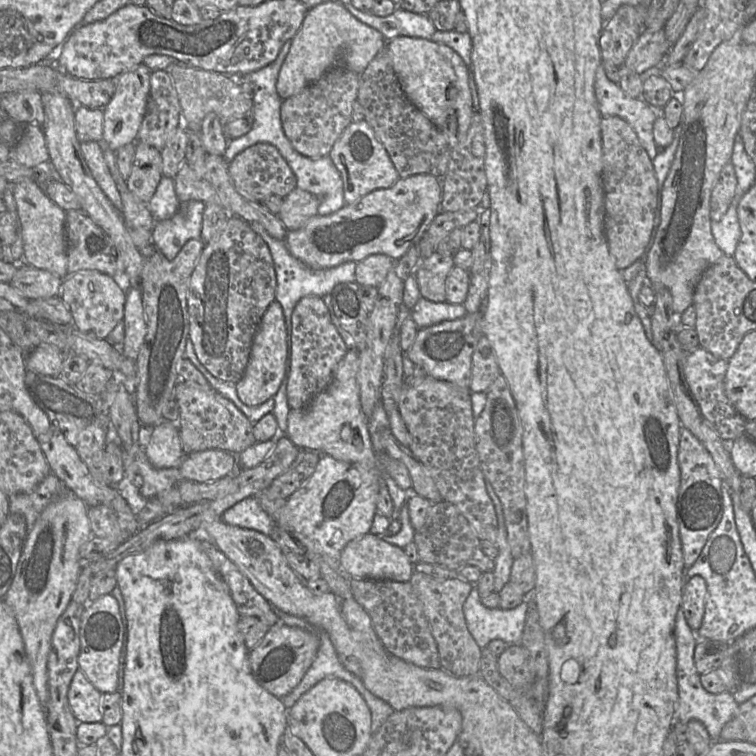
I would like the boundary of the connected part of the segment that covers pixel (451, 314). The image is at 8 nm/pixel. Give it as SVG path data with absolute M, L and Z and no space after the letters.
M420 298L410 310L411 318L419 328L429 327L443 321L456 320L466 316L463 304L431 302Z

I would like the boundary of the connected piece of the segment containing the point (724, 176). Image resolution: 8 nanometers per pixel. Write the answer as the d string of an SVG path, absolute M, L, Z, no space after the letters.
M727 163L721 169L712 189L710 198L710 217L712 221L720 220L727 212L735 195L737 177L734 167Z

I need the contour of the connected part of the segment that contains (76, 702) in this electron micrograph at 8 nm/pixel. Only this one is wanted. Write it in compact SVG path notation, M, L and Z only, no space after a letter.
M78 669L68 690L68 702L78 723L102 722L102 693Z

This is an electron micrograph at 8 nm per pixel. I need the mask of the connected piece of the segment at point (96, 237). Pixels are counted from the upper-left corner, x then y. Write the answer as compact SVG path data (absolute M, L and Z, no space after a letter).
M68 210L65 214L68 273L81 270L96 270L114 277L117 272L124 272L122 260L119 257L115 243L99 225L82 210Z

